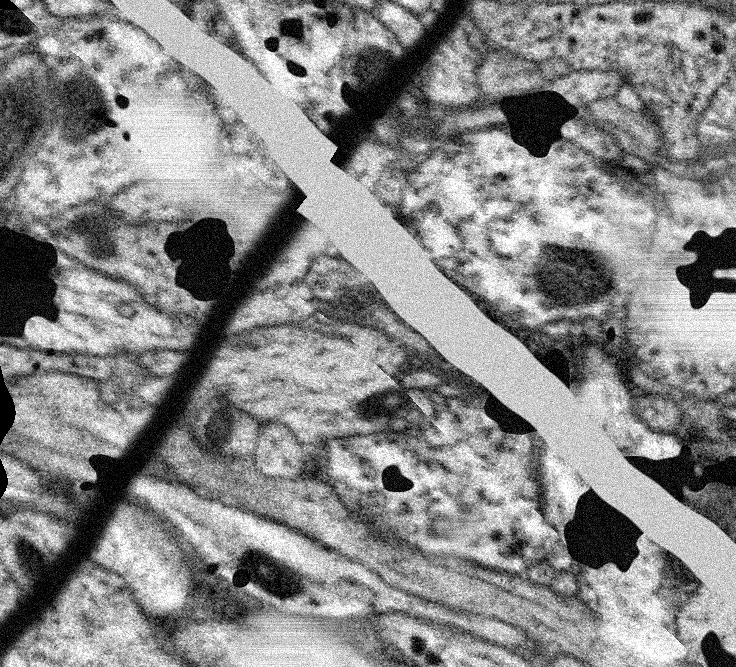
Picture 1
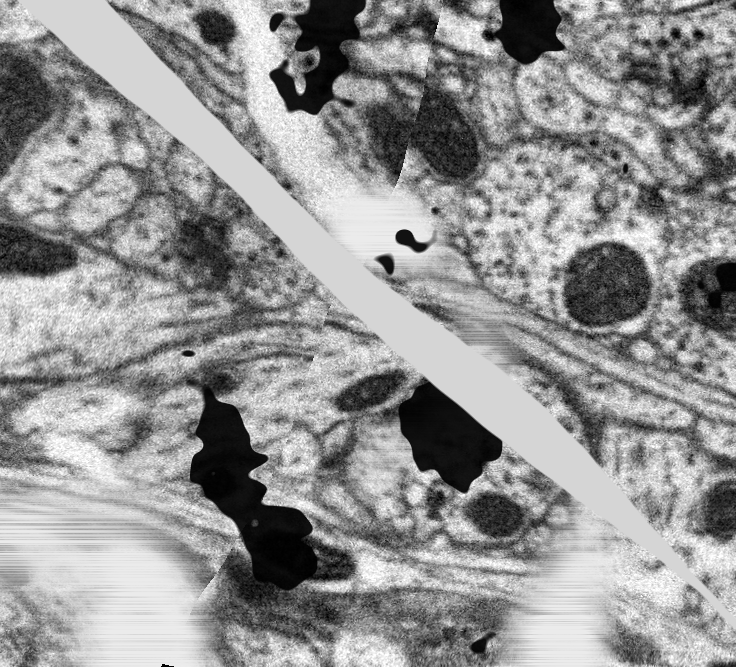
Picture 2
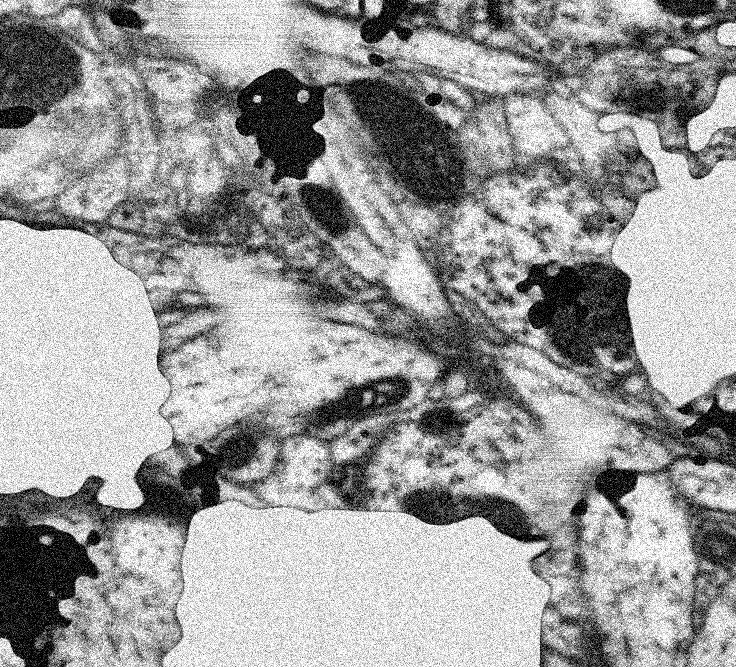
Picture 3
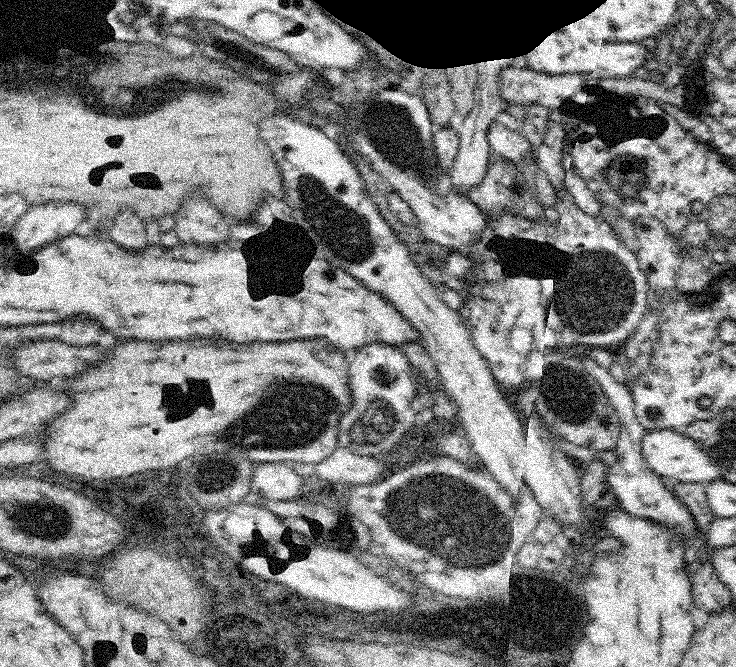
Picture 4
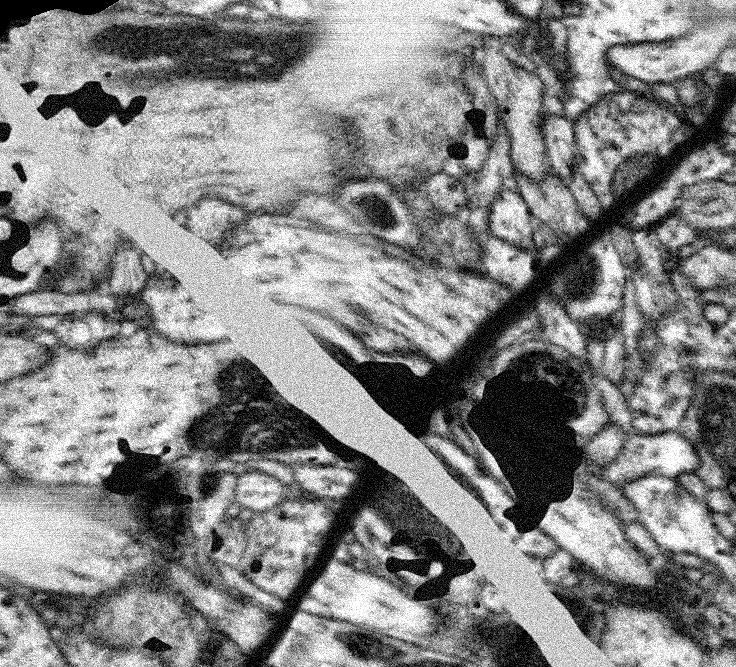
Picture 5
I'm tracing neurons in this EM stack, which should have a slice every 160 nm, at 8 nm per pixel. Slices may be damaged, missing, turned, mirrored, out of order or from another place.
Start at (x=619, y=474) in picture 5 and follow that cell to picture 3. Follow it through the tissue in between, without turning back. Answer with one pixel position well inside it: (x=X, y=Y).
(x=729, y=489)

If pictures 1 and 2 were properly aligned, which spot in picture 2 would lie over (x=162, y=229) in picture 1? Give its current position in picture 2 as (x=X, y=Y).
(x=142, y=204)

